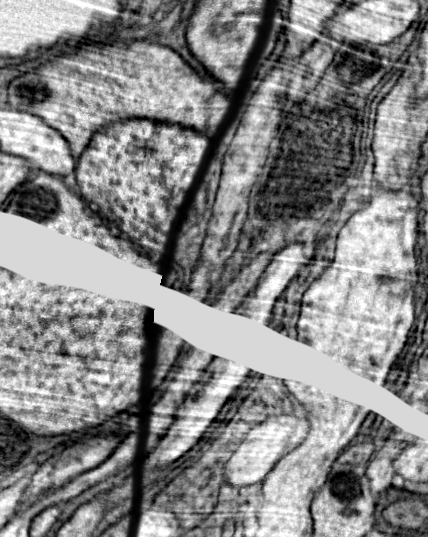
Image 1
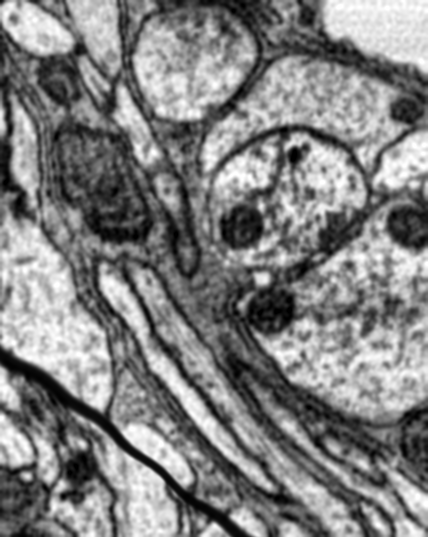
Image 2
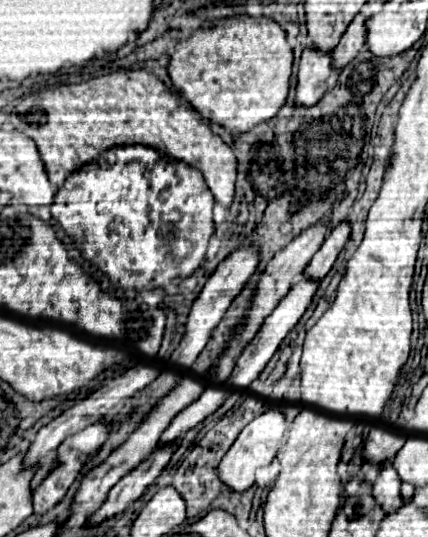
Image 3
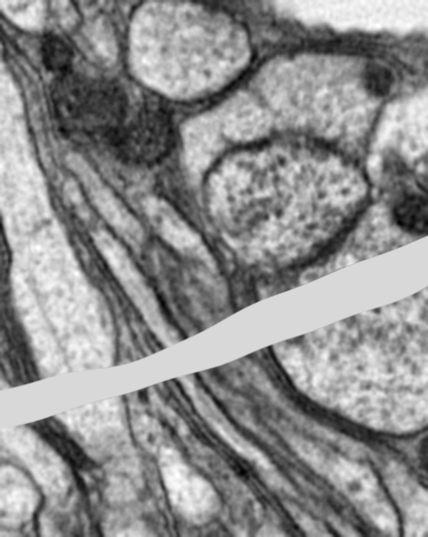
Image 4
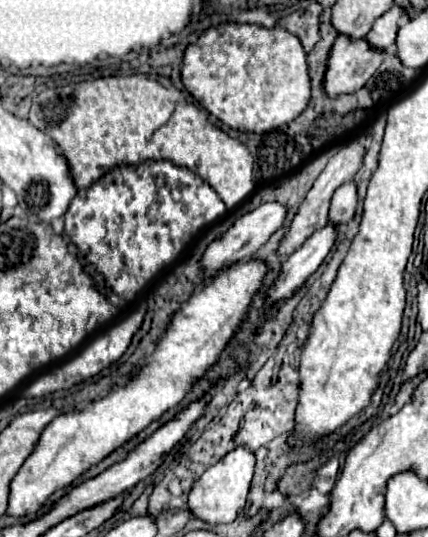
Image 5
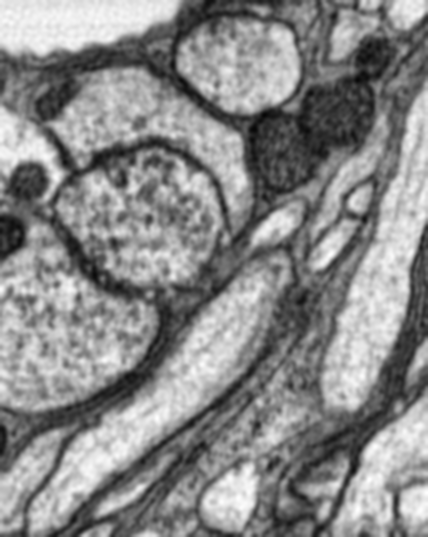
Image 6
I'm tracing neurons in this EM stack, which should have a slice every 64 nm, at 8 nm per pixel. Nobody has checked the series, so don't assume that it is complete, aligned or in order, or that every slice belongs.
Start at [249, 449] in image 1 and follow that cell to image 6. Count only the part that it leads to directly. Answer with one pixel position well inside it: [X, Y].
[227, 506]

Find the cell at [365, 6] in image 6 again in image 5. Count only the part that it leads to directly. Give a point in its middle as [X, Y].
[383, 38]

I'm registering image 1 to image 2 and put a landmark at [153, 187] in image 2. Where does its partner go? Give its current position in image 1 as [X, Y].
[257, 163]

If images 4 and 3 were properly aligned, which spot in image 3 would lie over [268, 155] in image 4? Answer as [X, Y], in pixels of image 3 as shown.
[155, 168]

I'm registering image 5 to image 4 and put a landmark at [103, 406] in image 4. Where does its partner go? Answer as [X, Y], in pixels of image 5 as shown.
[317, 393]

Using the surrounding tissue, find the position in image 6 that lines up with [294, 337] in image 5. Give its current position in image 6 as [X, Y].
[305, 339]

